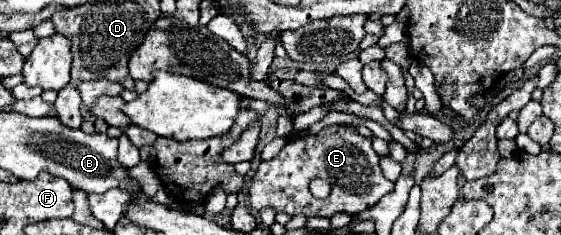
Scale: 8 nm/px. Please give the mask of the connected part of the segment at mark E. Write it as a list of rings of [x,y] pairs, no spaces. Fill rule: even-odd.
[[[329,127],[315,137],[289,139],[277,157],[263,161],[249,187],[249,203],[255,211],[273,209],[283,211],[289,217],[333,217],[335,213],[357,215],[373,209],[383,195],[391,193],[395,183],[385,179],[379,167],[379,155],[371,147],[371,139],[359,135],[347,127]],[[311,179],[325,179],[331,185],[327,199],[313,199],[309,191]]]

